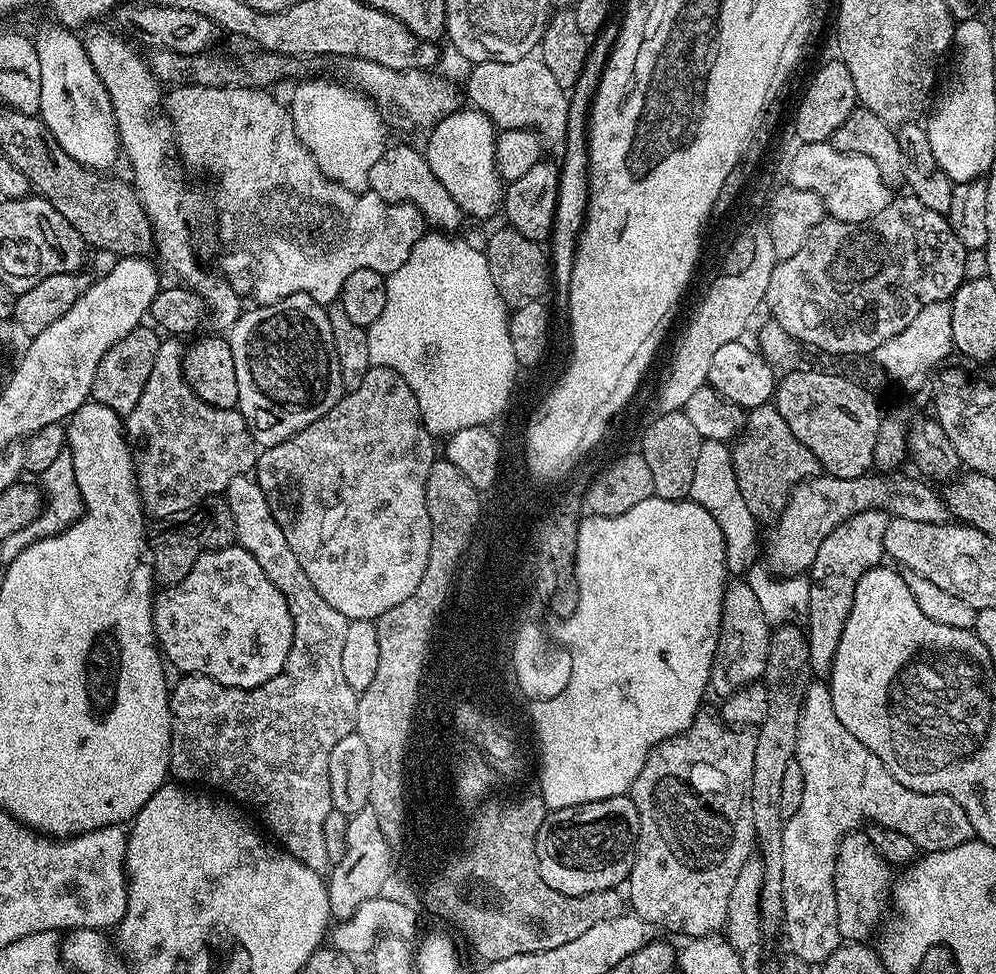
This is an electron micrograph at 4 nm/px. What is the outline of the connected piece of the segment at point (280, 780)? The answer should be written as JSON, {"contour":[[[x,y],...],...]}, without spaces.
{"contour":[[[251,475],[230,481],[226,499],[234,513],[236,544],[258,558],[258,566],[266,570],[266,578],[282,590],[282,598],[286,598],[286,606],[290,606],[294,642],[284,669],[270,678],[270,682],[262,682],[262,686],[231,688],[214,682],[209,676],[181,675],[180,681],[171,689],[168,701],[172,711],[168,766],[177,781],[191,782],[196,786],[208,783],[210,787],[217,788],[212,789],[217,793],[235,798],[241,805],[249,804],[264,819],[263,827],[273,832],[271,835],[278,841],[279,847],[298,858],[298,862],[310,866],[310,870],[324,874],[329,871],[330,861],[322,826],[326,826],[326,814],[334,811],[328,773],[330,750],[334,750],[336,743],[346,738],[346,734],[350,734],[356,726],[358,694],[350,690],[342,674],[342,646],[350,622],[338,614],[338,610],[334,610],[334,606],[330,606],[330,602],[326,602],[314,586],[310,586],[306,570],[298,566],[294,550],[290,550],[290,542],[286,542],[286,534],[282,534],[282,526],[278,526],[278,522],[274,522],[274,514],[270,514],[266,494],[262,494]]]}

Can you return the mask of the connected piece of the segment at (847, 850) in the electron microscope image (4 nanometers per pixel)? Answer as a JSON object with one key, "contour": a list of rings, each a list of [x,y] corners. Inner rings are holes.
{"contour":[[[853,830],[841,839],[834,866],[834,902],[838,906],[841,941],[867,941],[867,936],[885,923],[884,915],[890,912],[890,889],[893,883],[893,869],[878,854],[878,850],[874,850],[867,831]]]}

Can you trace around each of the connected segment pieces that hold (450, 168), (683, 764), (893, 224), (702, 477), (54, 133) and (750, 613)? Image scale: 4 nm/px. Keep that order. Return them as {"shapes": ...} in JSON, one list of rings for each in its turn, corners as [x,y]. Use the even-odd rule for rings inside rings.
{"shapes":[[[[475,110],[452,112],[433,124],[427,133],[428,145],[423,145],[422,151],[430,170],[434,170],[434,178],[446,186],[450,198],[458,202],[465,217],[484,220],[501,211],[505,185],[496,169],[497,135],[498,129],[492,119],[485,112]]],[[[697,715],[691,726],[679,736],[672,736],[657,744],[646,758],[642,770],[638,770],[638,778],[634,778],[630,795],[634,806],[640,815],[640,837],[636,843],[636,861],[626,881],[626,900],[631,911],[644,919],[648,924],[656,925],[657,929],[668,932],[677,932],[683,938],[697,936],[711,936],[719,933],[726,922],[726,906],[730,902],[730,889],[738,879],[742,866],[750,859],[756,844],[756,831],[754,830],[754,814],[750,806],[750,786],[754,778],[754,746],[756,733],[752,730],[733,730],[725,725],[724,721],[715,715]]],[[[897,195],[886,210],[861,224],[831,218],[818,222],[798,254],[777,260],[770,286],[766,286],[764,304],[772,311],[774,323],[801,345],[813,344],[832,356],[869,355],[894,334],[902,334],[918,318],[918,310],[951,301],[966,279],[968,254],[969,249],[958,242],[958,234],[950,230],[945,213],[922,206],[914,195]]],[[[705,439],[701,441],[688,496],[703,509],[709,510],[711,517],[722,530],[729,575],[736,578],[747,575],[760,558],[756,546],[760,526],[756,517],[750,514],[750,510],[746,510],[746,502],[742,499],[734,475],[731,447],[725,441]]],[[[51,23],[34,36],[42,82],[38,115],[52,139],[76,162],[93,170],[112,170],[116,159],[121,159],[122,149],[110,94],[106,94],[102,78],[86,54],[83,39],[77,33],[75,36],[71,27]]],[[[747,582],[729,583],[724,590],[722,626],[712,663],[711,691],[716,691],[720,698],[727,698],[747,684],[757,683],[766,670],[766,654],[771,641],[770,625],[762,614],[762,606],[758,606],[758,598],[754,598],[754,590],[750,590]]]]}

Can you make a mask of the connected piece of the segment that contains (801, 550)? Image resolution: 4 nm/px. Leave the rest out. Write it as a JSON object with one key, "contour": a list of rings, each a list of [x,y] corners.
{"contour":[[[827,474],[812,477],[804,480],[792,489],[788,504],[784,508],[784,513],[775,521],[772,533],[768,536],[768,560],[773,572],[780,576],[799,576],[807,573],[812,567],[815,556],[818,555],[818,546],[822,546],[822,541],[826,539],[826,534],[834,530],[846,518],[853,516],[855,512],[862,510],[874,510],[883,508],[892,518],[910,518],[910,522],[930,522],[931,524],[949,523],[950,513],[943,495],[939,491],[935,492],[931,483],[923,479],[912,476],[900,476],[901,474],[869,474],[858,478],[834,478]]]}

